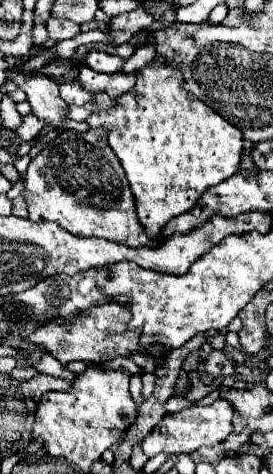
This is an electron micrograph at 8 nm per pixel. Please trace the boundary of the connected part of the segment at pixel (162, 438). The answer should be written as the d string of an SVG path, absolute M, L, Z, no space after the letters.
M217 398L215 402L207 404L207 406L201 406L201 404L193 404L177 414L167 414L163 420L161 420L161 426L157 426L143 442L143 452L151 458L151 456L157 456L159 452L165 452L165 454L191 454L195 450L199 450L201 446L213 446L213 444L219 444L223 442L233 426L231 426L231 418L233 418L233 406L223 400L223 398Z

